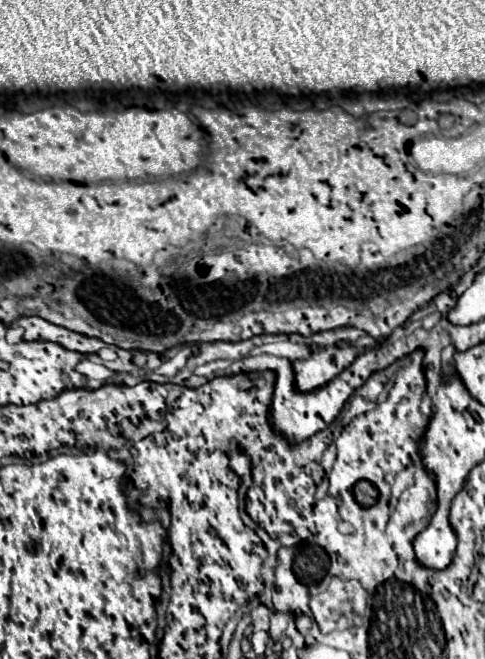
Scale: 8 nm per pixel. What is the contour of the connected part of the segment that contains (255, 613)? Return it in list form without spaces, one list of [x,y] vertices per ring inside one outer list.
[[[259,606],[254,608],[250,613],[250,624],[254,631],[265,630],[268,631],[270,621],[269,614],[271,611],[266,606]]]

